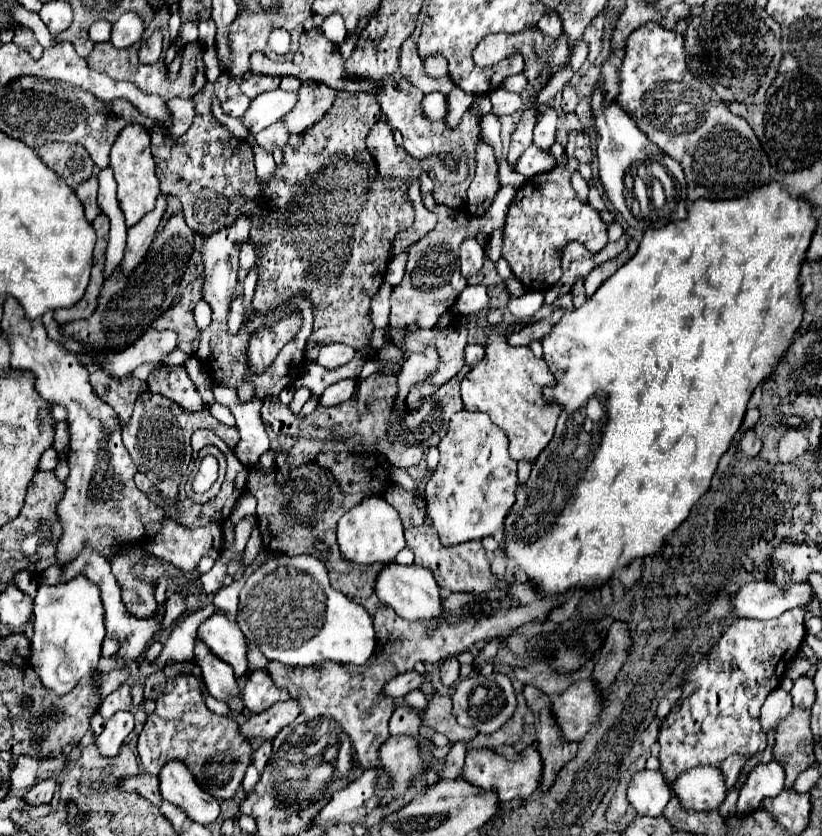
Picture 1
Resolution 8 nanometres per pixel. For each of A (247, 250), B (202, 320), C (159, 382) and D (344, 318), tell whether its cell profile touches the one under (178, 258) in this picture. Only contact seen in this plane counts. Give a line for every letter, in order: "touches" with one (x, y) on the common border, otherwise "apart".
A: apart
B: apart
C: apart
D: touches (186, 223)

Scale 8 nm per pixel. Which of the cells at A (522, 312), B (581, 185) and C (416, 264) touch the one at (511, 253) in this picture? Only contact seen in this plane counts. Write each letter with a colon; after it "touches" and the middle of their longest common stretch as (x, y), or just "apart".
A: touches (535, 290)
B: touches (574, 190)
C: touches (508, 209)

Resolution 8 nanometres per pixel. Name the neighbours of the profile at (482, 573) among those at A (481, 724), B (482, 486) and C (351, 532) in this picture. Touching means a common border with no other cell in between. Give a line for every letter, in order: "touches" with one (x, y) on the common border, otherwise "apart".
A: apart
B: touches (452, 545)
C: touches (404, 538)

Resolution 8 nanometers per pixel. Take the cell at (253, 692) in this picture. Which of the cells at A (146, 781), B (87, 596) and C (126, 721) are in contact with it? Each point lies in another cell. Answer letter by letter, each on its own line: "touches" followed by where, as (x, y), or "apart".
A: apart
B: apart
C: apart

